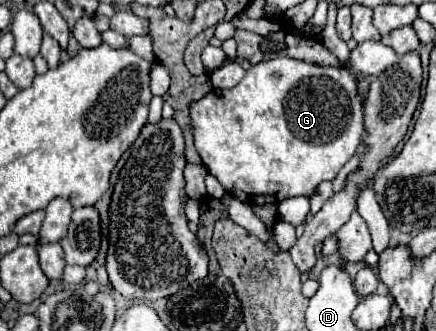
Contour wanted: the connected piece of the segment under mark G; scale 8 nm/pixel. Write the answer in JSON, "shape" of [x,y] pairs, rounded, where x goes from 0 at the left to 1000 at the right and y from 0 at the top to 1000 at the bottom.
{"shape":[[[830,127],[817,139],[817,151],[803,157],[803,193],[807,211],[794,205],[761,205],[761,199],[729,199],[729,193],[706,193],[706,187],[683,187],[670,175],[624,175],[596,193],[583,193],[564,230],[555,236],[555,248],[528,272],[486,272],[482,284],[472,284],[468,296],[440,308],[436,320],[436,363],[440,363],[440,399],[445,399],[445,435],[450,453],[468,489],[468,502],[477,508],[477,520],[486,532],[495,532],[495,544],[514,562],[514,574],[523,586],[532,586],[537,598],[564,610],[564,616],[615,616],[615,610],[647,610],[651,598],[670,598],[670,592],[706,592],[734,550],[743,544],[766,544],[766,532],[780,520],[780,508],[821,459],[821,441],[830,429],[830,405],[835,405],[835,344],[830,344],[830,302],[817,278],[817,230],[867,230],[876,224],[890,199],[904,199],[917,187],[917,169],[885,133],[876,127]]]}

